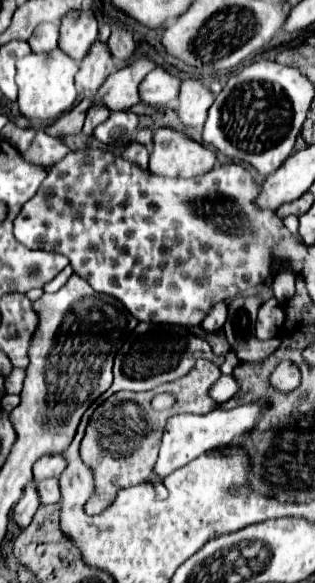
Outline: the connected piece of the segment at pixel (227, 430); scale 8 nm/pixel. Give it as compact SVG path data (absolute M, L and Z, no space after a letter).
M249 403L249 405L229 409L229 411L213 409L213 411L205 413L205 415L181 413L181 415L169 417L169 421L165 425L165 431L163 431L159 459L157 459L157 463L153 467L155 477L165 479L175 469L181 469L187 463L191 463L195 457L199 457L199 455L203 455L203 453L219 447L219 445L235 443L235 439L239 441L249 429L253 429L253 425L257 423L259 413L261 413L261 403Z

